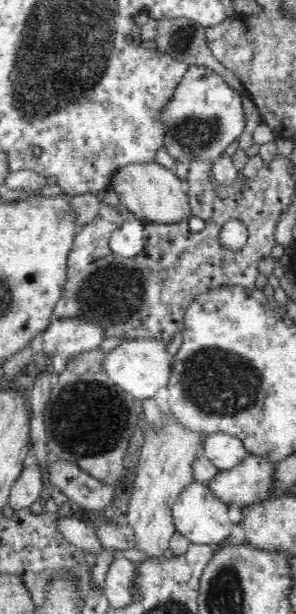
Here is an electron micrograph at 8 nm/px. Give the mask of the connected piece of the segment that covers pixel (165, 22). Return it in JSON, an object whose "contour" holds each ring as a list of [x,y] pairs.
{"contour":[[[163,17],[157,19],[157,52],[165,52],[179,62],[198,64],[219,74],[225,66],[213,57],[209,49],[206,28],[190,18]]]}

